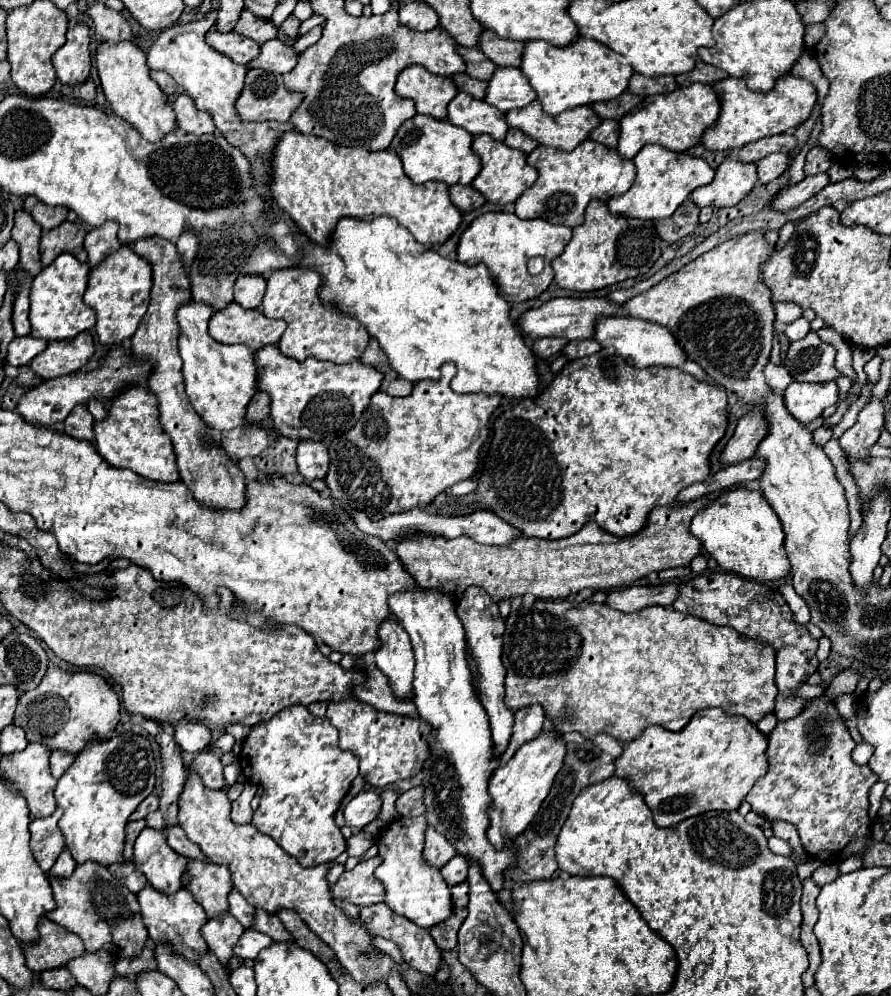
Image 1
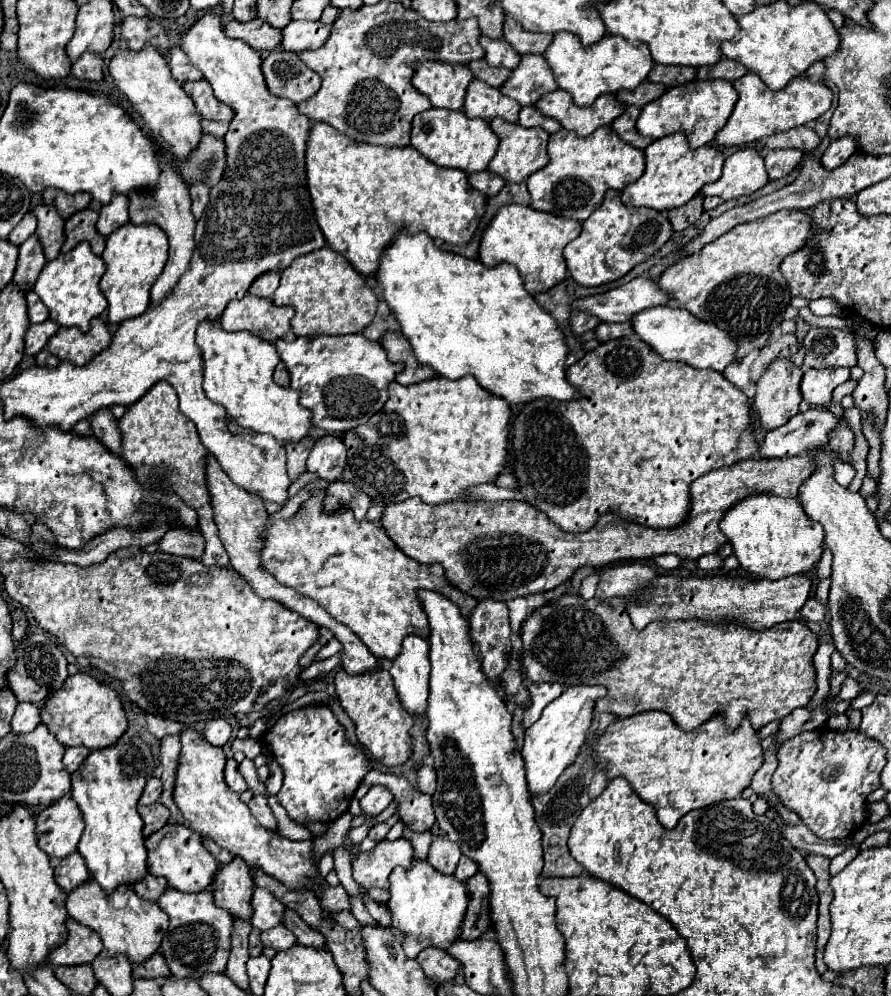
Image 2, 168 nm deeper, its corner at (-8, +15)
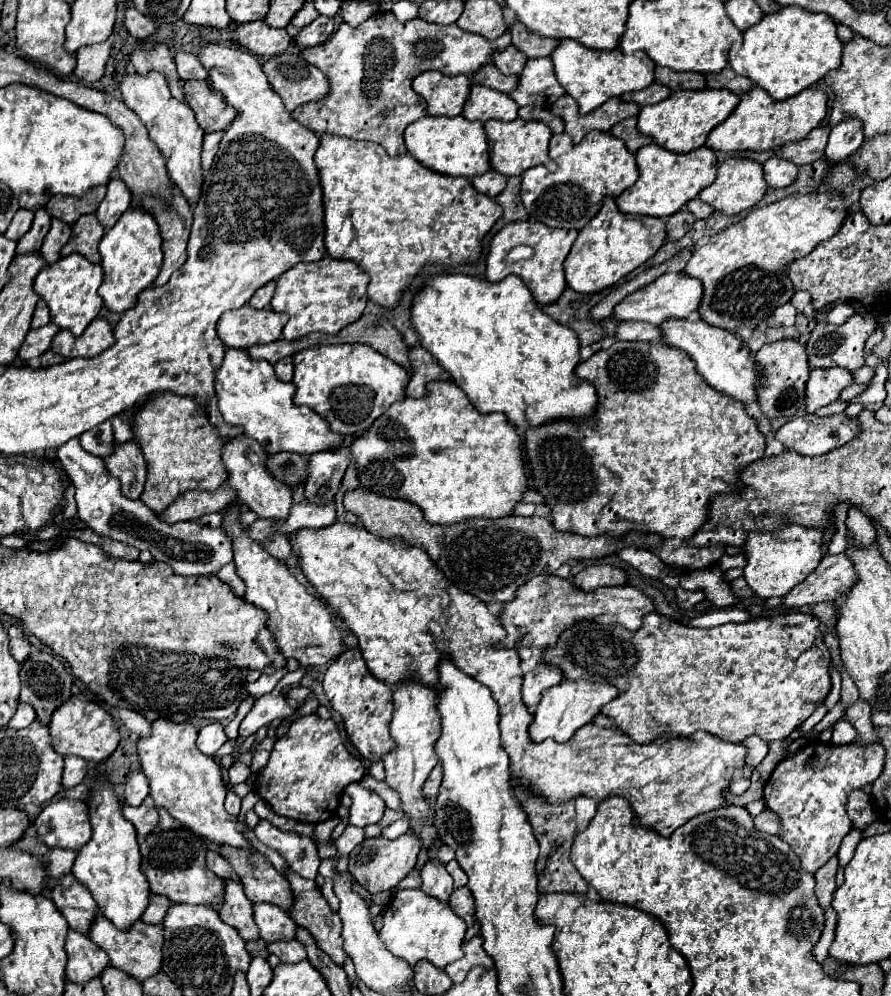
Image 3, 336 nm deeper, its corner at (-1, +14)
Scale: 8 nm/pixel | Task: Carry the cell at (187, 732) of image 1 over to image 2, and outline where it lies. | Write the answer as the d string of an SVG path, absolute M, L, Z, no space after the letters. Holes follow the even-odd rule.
M214 718L214 720L206 722L202 736L214 746L224 746L230 738L230 732L232 732L232 726L224 718Z

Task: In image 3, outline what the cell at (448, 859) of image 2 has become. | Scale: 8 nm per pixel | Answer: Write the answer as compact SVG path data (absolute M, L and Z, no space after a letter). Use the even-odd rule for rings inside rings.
M429 861L425 863L425 867L421 869L421 891L429 897L435 897L439 901L449 901L451 893L453 893L453 879L445 869L445 863L441 861Z

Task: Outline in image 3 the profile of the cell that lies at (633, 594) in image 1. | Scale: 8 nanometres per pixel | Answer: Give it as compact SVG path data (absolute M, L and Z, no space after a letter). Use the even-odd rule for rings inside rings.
M591 565L575 575L575 585L583 591L593 591L597 587L613 587L625 585L627 573L621 567L613 565Z

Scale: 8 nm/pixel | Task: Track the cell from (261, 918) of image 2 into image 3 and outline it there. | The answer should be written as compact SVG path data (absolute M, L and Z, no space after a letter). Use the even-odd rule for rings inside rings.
M269 903L255 905L253 907L253 917L255 917L255 923L259 927L261 937L267 943L293 941L295 939L297 925L293 923L293 919L281 907L269 905Z

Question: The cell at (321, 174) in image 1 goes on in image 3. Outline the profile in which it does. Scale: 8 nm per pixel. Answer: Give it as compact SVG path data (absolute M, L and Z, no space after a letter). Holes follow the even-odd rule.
M323 135L315 153L325 203L325 247L333 259L355 261L369 277L369 299L383 307L395 309L411 279L423 275L427 265L457 267L461 263L477 263L483 251L481 241L503 215L503 207L477 193L469 179L433 173L415 161L409 153L391 157L385 149L371 141L353 141L345 137Z

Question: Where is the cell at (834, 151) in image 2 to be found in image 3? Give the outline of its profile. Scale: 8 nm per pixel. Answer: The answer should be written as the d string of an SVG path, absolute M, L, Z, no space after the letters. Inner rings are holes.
M847 117L835 127L831 127L829 143L825 149L829 163L841 163L853 155L863 143L863 123L857 117Z

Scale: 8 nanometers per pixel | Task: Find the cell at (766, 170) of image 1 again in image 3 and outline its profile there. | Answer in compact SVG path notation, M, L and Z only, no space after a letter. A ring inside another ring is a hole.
M771 157L763 165L763 169L765 169L765 181L773 189L781 189L781 187L791 185L797 179L797 173L799 173L797 165L793 165L791 161L787 161L783 157Z

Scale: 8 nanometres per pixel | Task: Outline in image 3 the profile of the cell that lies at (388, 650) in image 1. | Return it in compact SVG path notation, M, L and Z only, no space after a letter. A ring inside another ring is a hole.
M403 681L397 685L393 693L395 711L391 719L391 737L395 741L395 749L383 755L385 763L385 783L399 793L401 809L411 819L411 831L419 837L421 845L429 851L439 841L439 831L435 827L435 813L431 805L425 801L423 783L427 781L431 769L437 765L435 743L441 735L441 717L437 711L437 693L431 687L415 685L411 681Z

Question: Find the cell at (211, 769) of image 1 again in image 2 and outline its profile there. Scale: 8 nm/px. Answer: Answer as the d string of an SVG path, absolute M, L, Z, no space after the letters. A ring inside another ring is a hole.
M228 758L228 760L226 760L226 770L224 770L224 774L226 774L226 784L228 784L234 792L242 794L242 792L246 790L246 782L244 782L242 774L238 772L238 762L236 762L234 758Z

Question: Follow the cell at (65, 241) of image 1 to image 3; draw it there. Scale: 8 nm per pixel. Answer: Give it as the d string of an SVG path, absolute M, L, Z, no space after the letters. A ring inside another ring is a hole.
M95 215L79 217L79 221L73 225L73 237L71 237L69 245L65 245L65 249L61 249L61 255L67 257L71 253L79 253L93 263L101 263L101 255L99 255L97 247L99 247L103 233L105 233L103 225L97 221Z

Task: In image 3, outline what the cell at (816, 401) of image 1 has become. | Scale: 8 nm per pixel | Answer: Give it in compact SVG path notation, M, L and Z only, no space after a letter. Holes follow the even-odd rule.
M813 369L807 381L807 411L815 413L819 407L837 401L841 391L853 383L853 375L847 369Z

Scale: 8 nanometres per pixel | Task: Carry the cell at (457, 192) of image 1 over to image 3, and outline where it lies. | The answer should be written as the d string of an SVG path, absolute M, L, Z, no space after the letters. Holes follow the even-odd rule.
M491 169L491 171L487 171L487 173L479 175L479 177L473 177L471 183L473 183L473 187L475 187L479 193L483 193L483 195L495 199L495 197L505 189L507 177Z

